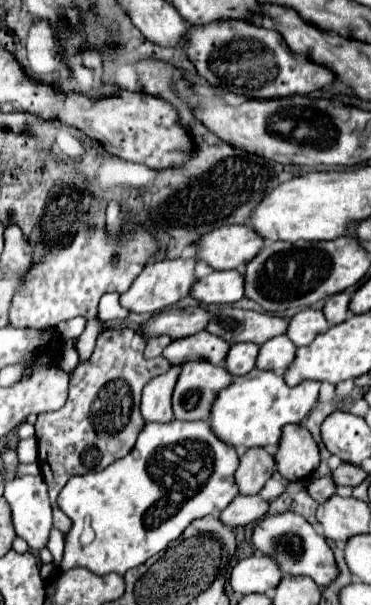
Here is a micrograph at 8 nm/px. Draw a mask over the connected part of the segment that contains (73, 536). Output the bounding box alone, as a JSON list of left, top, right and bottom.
[58,420,238,576]

